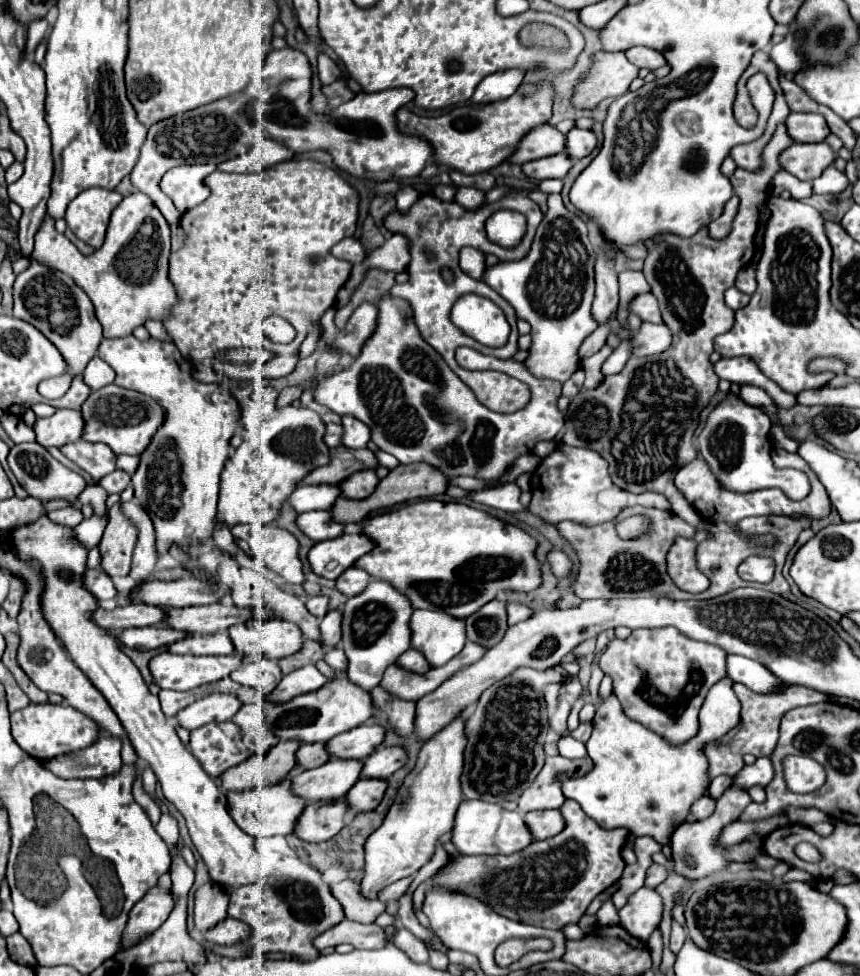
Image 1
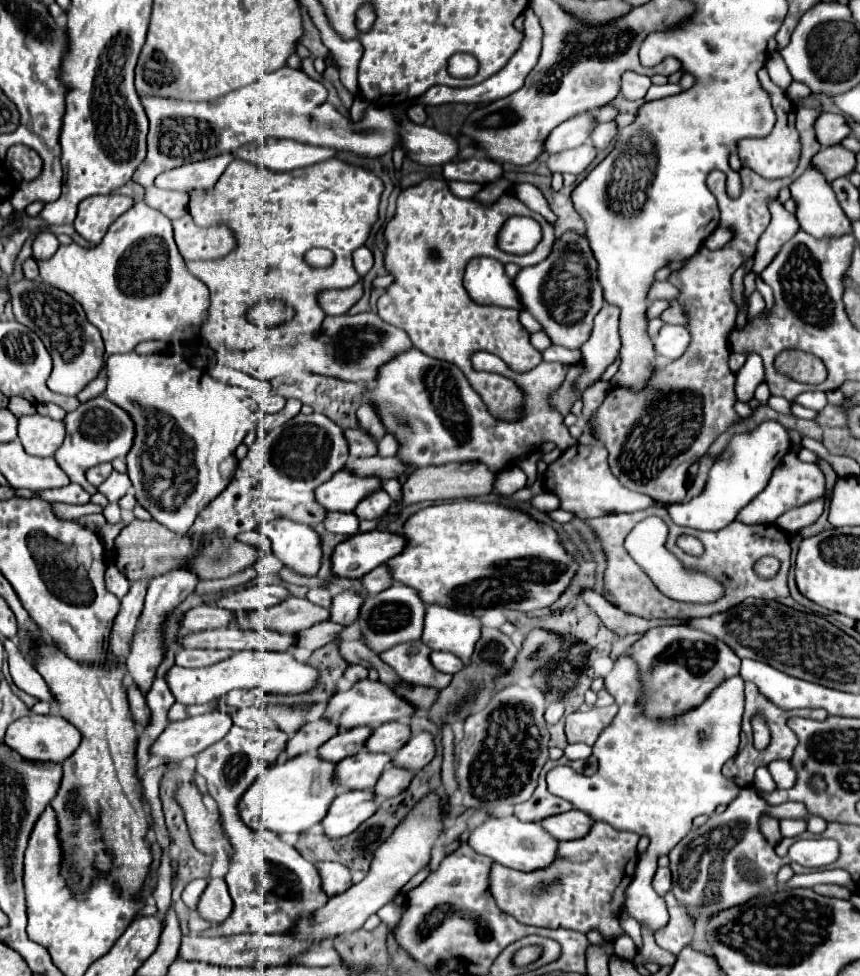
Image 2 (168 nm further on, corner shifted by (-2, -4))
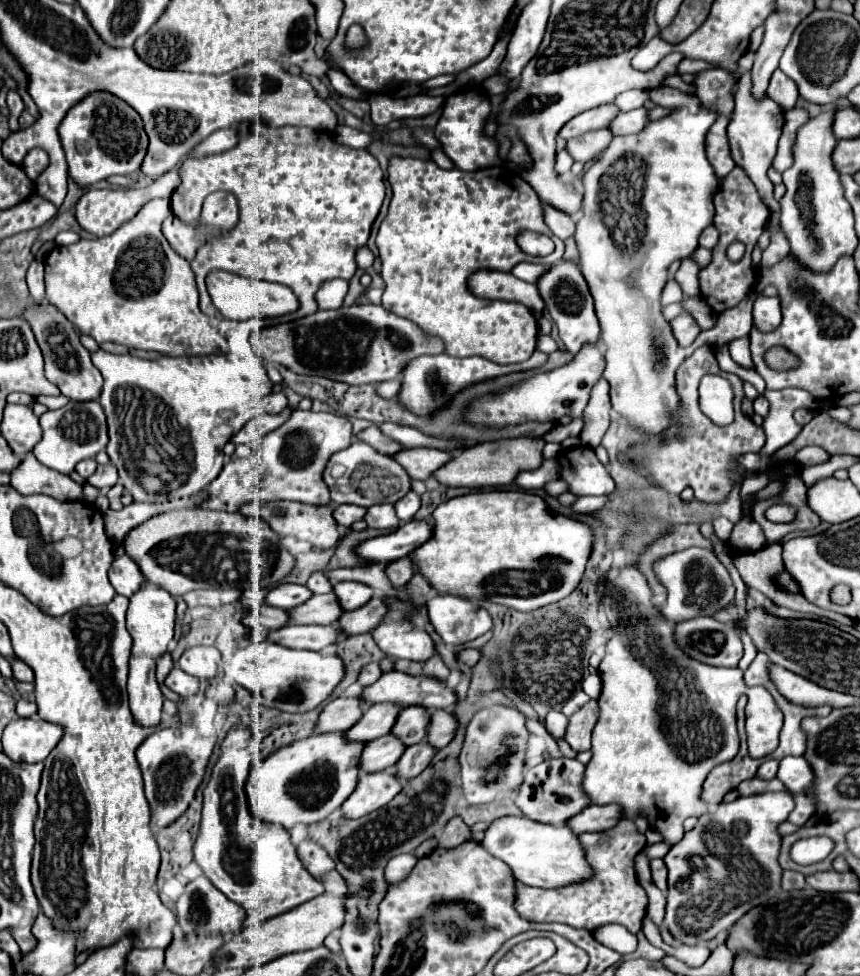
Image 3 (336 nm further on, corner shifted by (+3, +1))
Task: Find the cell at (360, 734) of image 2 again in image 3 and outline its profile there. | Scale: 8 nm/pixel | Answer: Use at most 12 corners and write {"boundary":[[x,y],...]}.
{"boundary":[[368,707],[344,735],[360,743],[390,733],[400,707]]}

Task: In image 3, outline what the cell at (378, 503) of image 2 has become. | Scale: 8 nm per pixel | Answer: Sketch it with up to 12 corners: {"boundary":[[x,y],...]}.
{"boundary":[[390,503],[368,507],[364,521],[372,529],[394,529],[400,521]]}

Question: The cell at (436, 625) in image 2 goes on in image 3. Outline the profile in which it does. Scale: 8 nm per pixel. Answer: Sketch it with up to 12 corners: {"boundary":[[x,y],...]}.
{"boundary":[[456,595],[428,601],[428,619],[448,645],[492,627],[486,609]]}

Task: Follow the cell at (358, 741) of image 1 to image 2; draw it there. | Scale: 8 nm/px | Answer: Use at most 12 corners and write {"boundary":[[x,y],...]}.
{"boundary":[[409,724],[373,730],[367,750],[395,754],[413,736]]}

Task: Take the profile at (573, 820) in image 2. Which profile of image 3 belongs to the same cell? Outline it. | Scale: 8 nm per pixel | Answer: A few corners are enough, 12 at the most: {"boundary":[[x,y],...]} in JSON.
{"boundary":[[588,805],[566,825],[576,833],[606,831],[622,813],[614,805]]}

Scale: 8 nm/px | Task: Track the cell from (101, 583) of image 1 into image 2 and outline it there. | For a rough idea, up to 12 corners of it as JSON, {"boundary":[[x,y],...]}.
{"boundary":[[115,564],[107,568],[109,592],[123,598],[131,588],[127,576]]}

